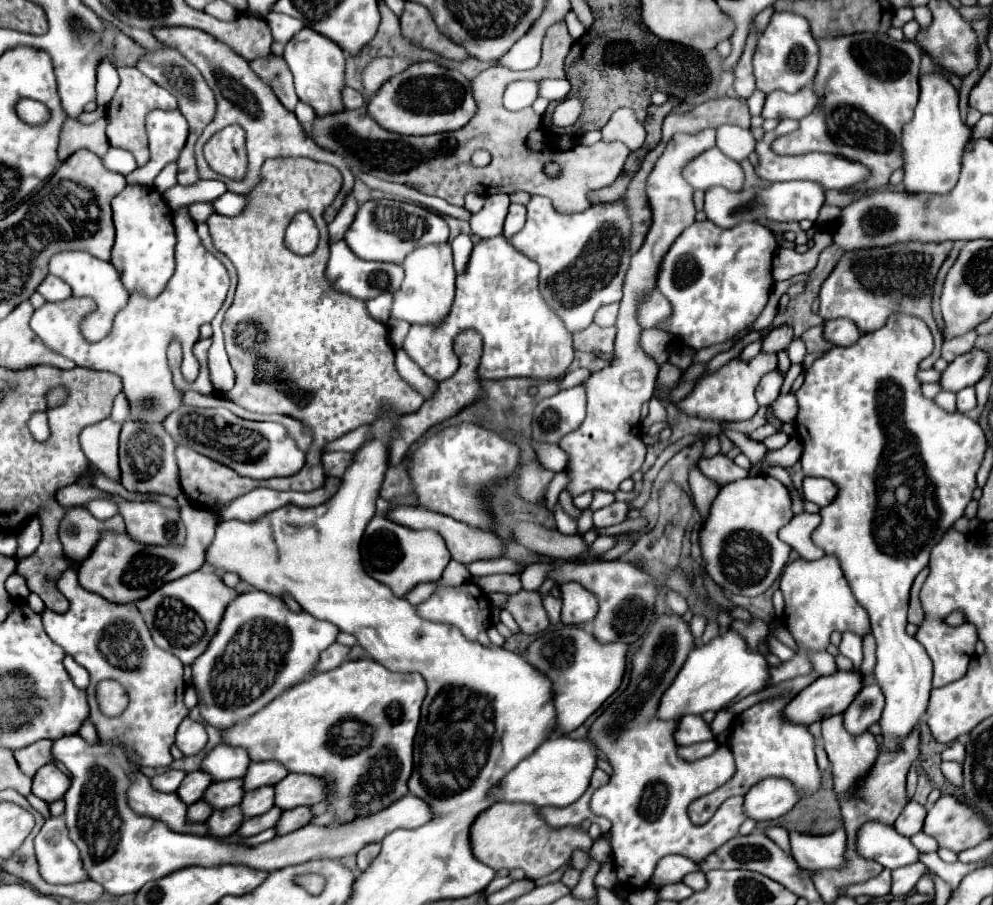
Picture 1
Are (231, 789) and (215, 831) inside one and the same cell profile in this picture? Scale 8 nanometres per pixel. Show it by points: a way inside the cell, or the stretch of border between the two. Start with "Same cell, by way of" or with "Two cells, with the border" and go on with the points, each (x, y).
Two cells, with the border (213, 810), (223, 810), (226, 808), (231, 808), (232, 806), (239, 805)

